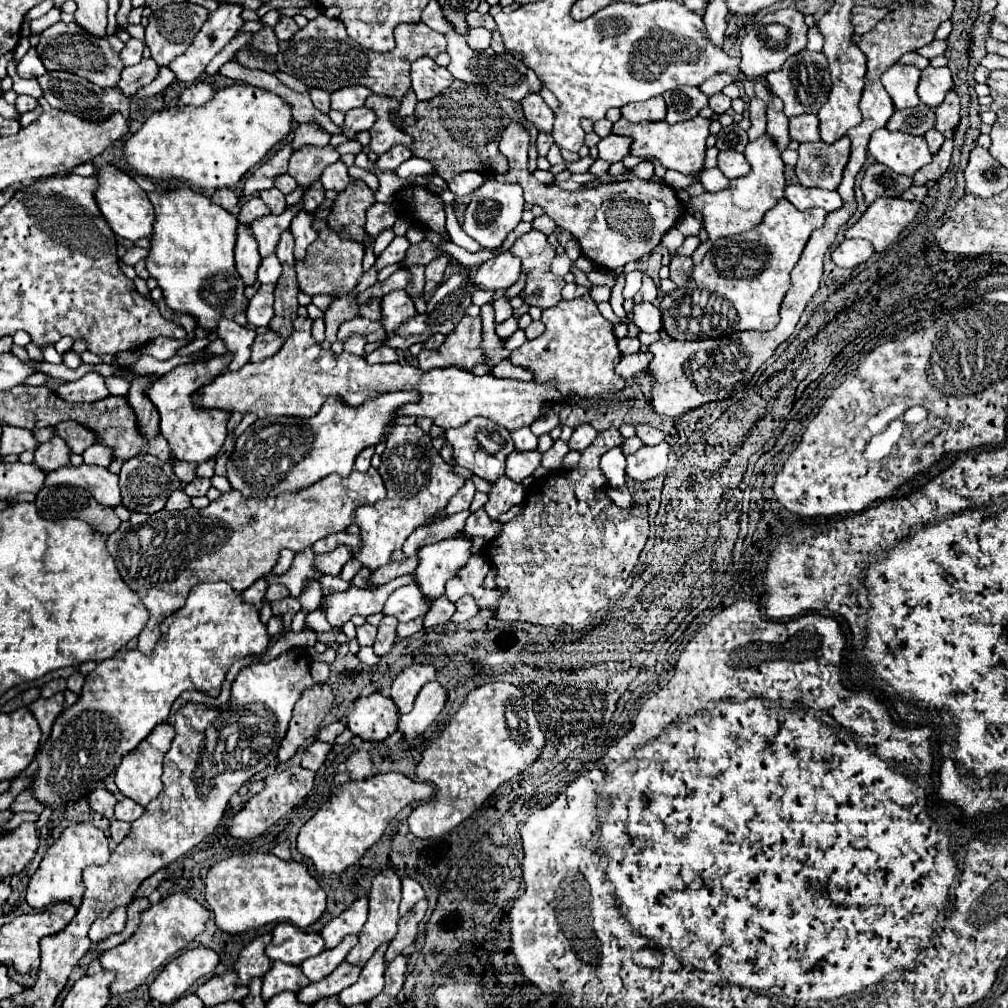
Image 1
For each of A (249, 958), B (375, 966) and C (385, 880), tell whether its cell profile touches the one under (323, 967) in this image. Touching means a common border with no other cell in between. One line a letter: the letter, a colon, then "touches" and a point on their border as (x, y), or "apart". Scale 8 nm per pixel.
A: apart
B: apart
C: touches (353, 947)

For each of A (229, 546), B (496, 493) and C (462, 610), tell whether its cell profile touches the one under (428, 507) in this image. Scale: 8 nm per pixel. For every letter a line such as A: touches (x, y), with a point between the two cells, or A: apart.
A: touches (374, 502)
B: apart
C: apart

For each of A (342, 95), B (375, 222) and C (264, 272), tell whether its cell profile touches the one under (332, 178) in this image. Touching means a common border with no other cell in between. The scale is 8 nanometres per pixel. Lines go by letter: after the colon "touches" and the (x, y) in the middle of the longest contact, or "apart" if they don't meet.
A: apart
B: apart
C: apart

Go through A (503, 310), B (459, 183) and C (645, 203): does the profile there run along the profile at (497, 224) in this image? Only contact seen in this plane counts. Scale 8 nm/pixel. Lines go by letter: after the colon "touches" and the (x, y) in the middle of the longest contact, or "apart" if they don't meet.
A: apart
B: touches (477, 187)
C: touches (514, 183)

